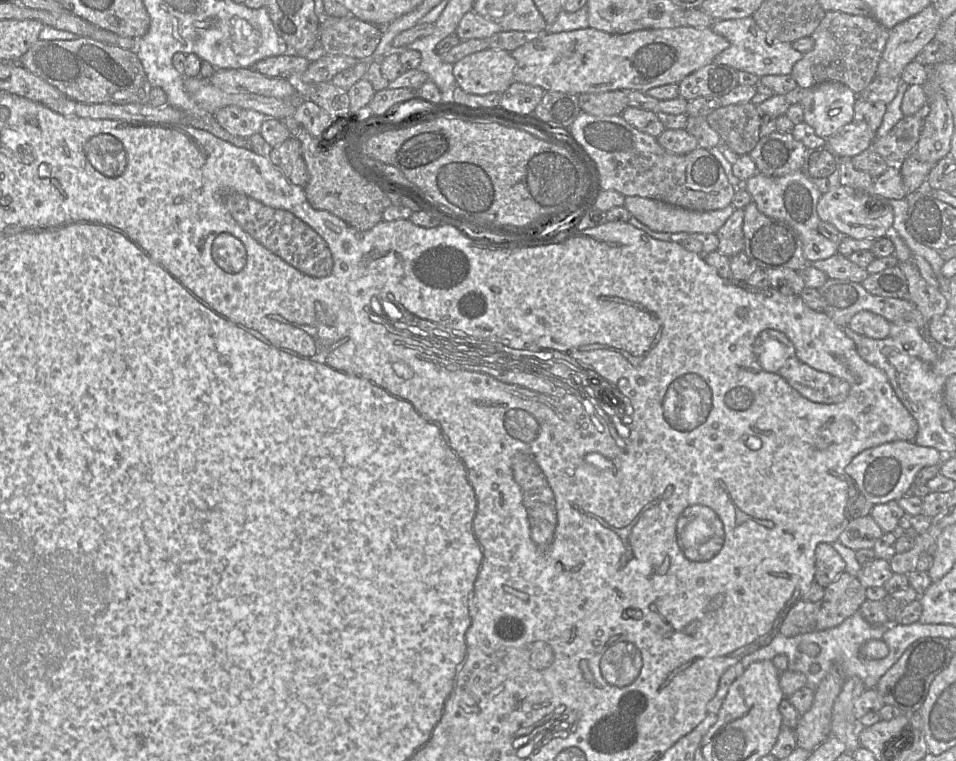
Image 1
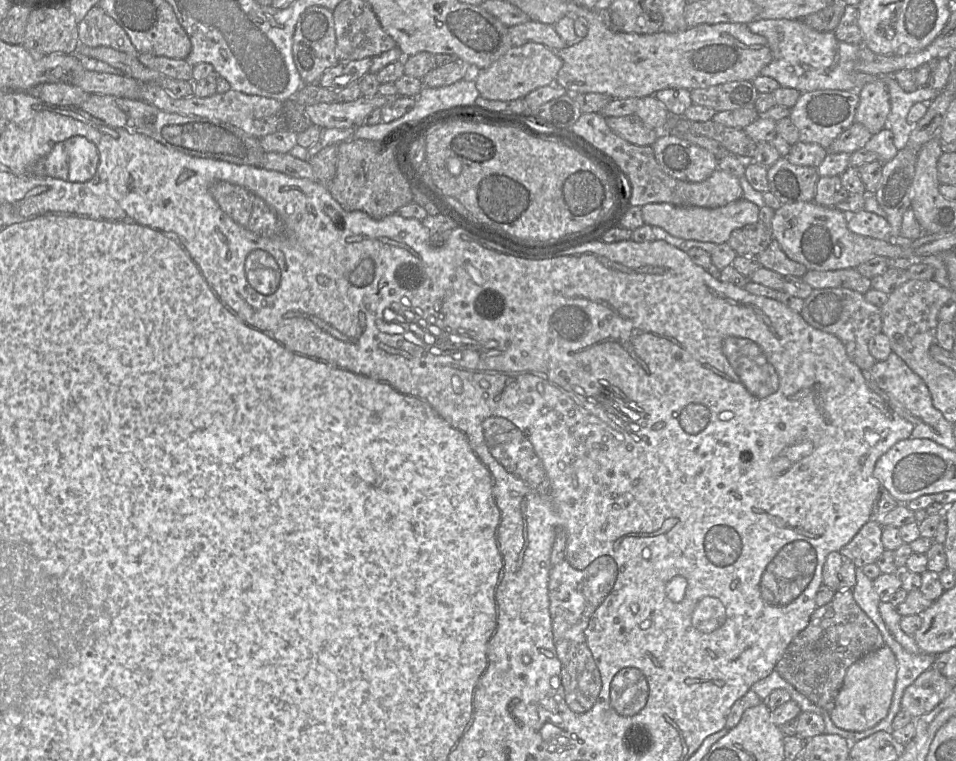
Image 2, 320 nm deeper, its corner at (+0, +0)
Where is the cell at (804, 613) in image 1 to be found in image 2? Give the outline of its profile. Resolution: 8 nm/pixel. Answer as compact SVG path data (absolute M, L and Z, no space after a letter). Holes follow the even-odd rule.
M851 589L836 591L832 600L821 607L816 607L805 629L799 632L786 648L777 662L775 670L792 684L801 694L817 706L831 711L837 695L843 685L848 668L870 652L883 647L885 642L878 627L863 612L854 600Z

